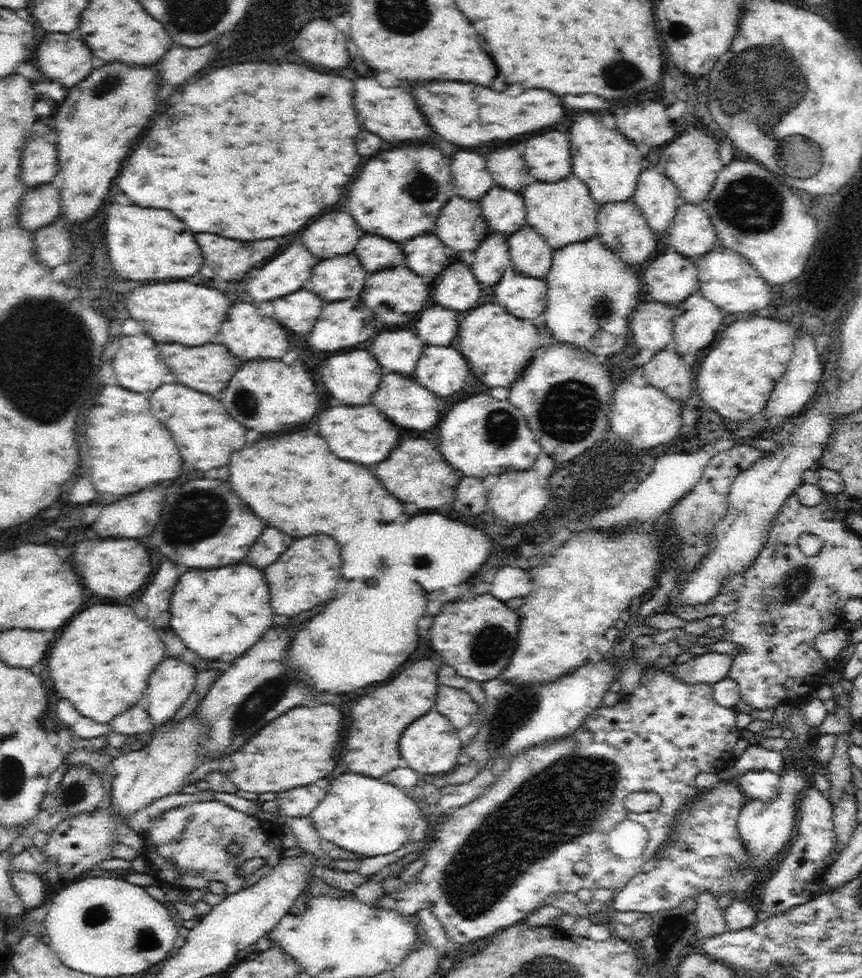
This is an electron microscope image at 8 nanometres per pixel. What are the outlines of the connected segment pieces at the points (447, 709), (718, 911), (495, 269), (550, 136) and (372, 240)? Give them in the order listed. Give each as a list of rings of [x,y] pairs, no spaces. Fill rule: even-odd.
[[[438,684],[434,708],[447,716],[452,726],[460,731],[471,723],[480,705],[464,689]]]
[[[700,893],[695,896],[695,901],[696,909],[693,914],[696,915],[698,923],[697,936],[694,939],[695,944],[699,944],[698,936],[709,937],[728,930],[725,912],[718,905],[718,898],[714,893]]]
[[[490,233],[473,250],[472,272],[482,286],[494,286],[502,273],[513,267],[513,260],[510,258],[507,236],[502,233]]]
[[[550,130],[524,142],[524,160],[538,181],[559,181],[571,173],[570,142],[566,132]]]
[[[366,234],[361,236],[354,250],[368,274],[382,270],[382,266],[406,265],[403,245],[386,240],[382,236]]]

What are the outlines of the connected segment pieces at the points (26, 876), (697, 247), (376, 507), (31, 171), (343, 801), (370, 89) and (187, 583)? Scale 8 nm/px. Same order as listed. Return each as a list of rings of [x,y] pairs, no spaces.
[[[12,871],[9,872],[14,892],[22,899],[26,909],[31,909],[47,903],[44,884],[40,879],[40,875],[30,871]]]
[[[684,203],[676,209],[666,230],[670,249],[697,259],[716,243],[717,234],[709,213],[701,203]]]
[[[312,430],[282,434],[276,438],[260,438],[250,448],[234,452],[230,460],[230,476],[234,492],[262,520],[296,538],[324,532],[332,534],[340,542],[340,546],[344,546],[356,536],[356,530],[360,530],[358,524],[362,520],[392,522],[400,514],[404,514],[404,502],[394,498],[394,495],[388,492],[388,489],[380,484],[380,480],[370,472],[368,466],[350,460],[340,460],[334,452],[330,452],[326,440],[320,434],[314,434]]]
[[[34,134],[24,150],[22,181],[26,188],[50,183],[60,170],[58,148],[44,135]]]
[[[355,773],[334,778],[319,802],[309,818],[321,839],[364,857],[390,854],[410,843],[412,828],[421,818],[418,804],[398,787]]]
[[[358,76],[354,80],[354,110],[358,114],[358,122],[386,142],[426,140],[428,134],[432,134],[426,120],[422,120],[418,108],[414,108],[414,98],[404,88],[380,86],[374,78]]]
[[[242,562],[222,568],[188,570],[174,586],[169,609],[170,628],[182,638],[186,648],[206,660],[232,662],[250,650],[264,632],[278,622],[270,606],[264,572]]]

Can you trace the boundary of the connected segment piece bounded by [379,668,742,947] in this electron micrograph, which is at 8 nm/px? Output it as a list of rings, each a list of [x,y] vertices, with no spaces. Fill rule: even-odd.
[[[661,668],[656,671],[644,671],[640,674],[640,684],[627,699],[621,698],[617,704],[613,706],[599,706],[595,711],[592,711],[583,720],[574,732],[567,734],[565,737],[554,738],[554,740],[546,741],[545,743],[534,745],[527,748],[525,751],[518,753],[509,758],[510,768],[505,774],[496,777],[494,786],[486,788],[486,791],[480,798],[476,798],[470,804],[464,804],[460,808],[452,809],[450,815],[442,819],[438,825],[438,832],[434,844],[426,846],[424,850],[424,868],[418,874],[416,883],[404,884],[399,881],[399,886],[392,893],[384,891],[380,898],[379,905],[384,909],[393,911],[403,916],[414,916],[418,910],[430,910],[434,917],[440,921],[443,930],[447,936],[450,936],[458,947],[472,944],[480,939],[487,940],[492,937],[496,931],[501,931],[513,924],[525,922],[529,914],[532,914],[540,906],[544,905],[544,900],[555,892],[566,891],[576,893],[581,888],[590,888],[593,891],[597,888],[612,888],[614,892],[621,889],[635,874],[640,873],[640,866],[636,864],[624,864],[618,860],[618,850],[614,848],[614,830],[618,828],[618,824],[622,820],[634,820],[638,824],[642,824],[650,838],[656,844],[646,844],[646,860],[657,858],[656,848],[668,840],[668,834],[676,830],[677,818],[682,812],[688,808],[692,808],[698,800],[701,799],[703,791],[697,788],[695,783],[696,777],[700,773],[717,773],[719,774],[725,767],[733,765],[735,757],[732,750],[740,739],[742,729],[736,726],[736,715],[738,711],[733,708],[726,708],[716,704],[712,698],[712,685],[700,682],[700,684],[686,684],[676,680],[670,672],[663,671]],[[631,792],[656,792],[662,799],[662,805],[657,810],[646,812],[645,814],[628,813],[624,808],[624,802]],[[576,862],[586,862],[588,874],[581,876],[576,873],[574,866]]]

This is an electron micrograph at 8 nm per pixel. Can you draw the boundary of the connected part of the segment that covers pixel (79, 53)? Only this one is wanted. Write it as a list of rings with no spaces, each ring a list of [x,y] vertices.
[[[48,32],[36,50],[36,60],[44,76],[58,78],[70,88],[92,72],[94,56],[77,34],[70,36],[66,32]]]

